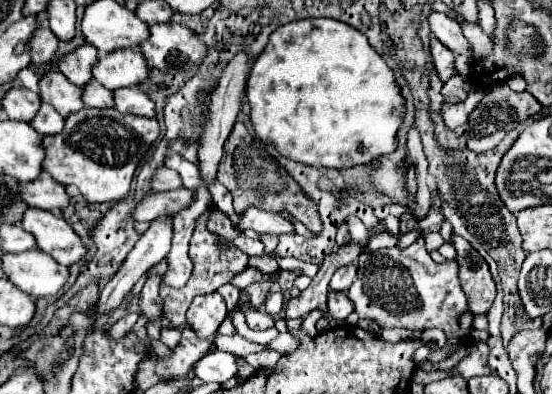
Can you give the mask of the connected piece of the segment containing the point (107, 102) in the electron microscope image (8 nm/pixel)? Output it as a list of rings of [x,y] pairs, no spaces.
[[[91,80],[91,84],[87,84],[83,88],[83,100],[91,108],[115,108],[113,92],[109,88],[103,88],[101,84],[97,84],[97,80]]]

